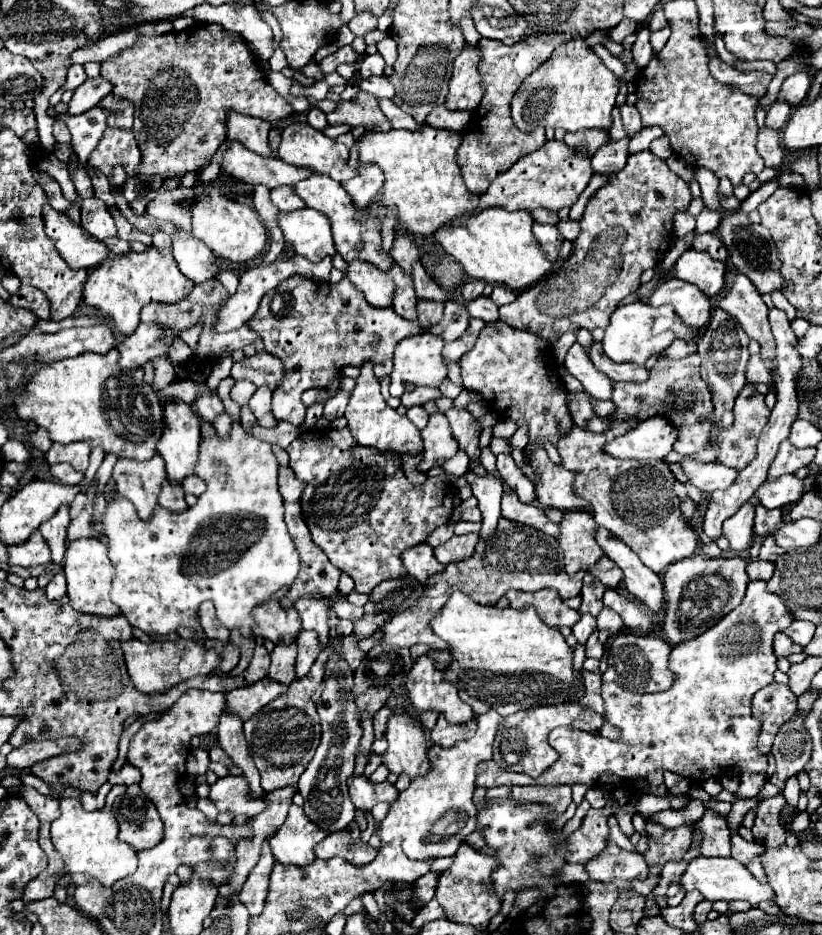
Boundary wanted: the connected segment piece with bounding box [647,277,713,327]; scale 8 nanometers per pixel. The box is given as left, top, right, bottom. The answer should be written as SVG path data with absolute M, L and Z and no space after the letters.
M675 277L661 281L647 303L651 307L661 307L667 303L673 305L677 315L693 327L705 327L713 311L711 299L699 287L687 281L679 281Z

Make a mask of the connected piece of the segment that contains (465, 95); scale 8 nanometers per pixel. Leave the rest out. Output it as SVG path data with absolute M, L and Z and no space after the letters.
M465 45L463 53L453 63L453 77L449 81L449 95L445 105L449 109L477 109L483 97L483 81L479 75L481 61L479 45Z

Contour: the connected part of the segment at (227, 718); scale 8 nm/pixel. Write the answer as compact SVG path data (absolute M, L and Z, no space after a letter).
M223 711L221 723L217 727L217 737L223 751L235 761L239 769L243 769L243 775L249 779L251 793L255 797L261 797L263 789L259 785L259 771L255 769L255 763L251 761L251 755L247 749L247 741L243 735L243 721L239 721L239 717L235 717L233 713Z

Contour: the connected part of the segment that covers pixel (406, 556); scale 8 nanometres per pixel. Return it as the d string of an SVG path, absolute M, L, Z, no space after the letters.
M427 543L415 545L403 553L403 565L407 567L407 573L413 575L419 583L427 583L429 577L435 573L441 573L445 567L435 559L433 547Z

